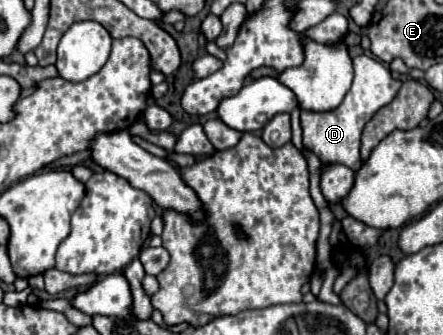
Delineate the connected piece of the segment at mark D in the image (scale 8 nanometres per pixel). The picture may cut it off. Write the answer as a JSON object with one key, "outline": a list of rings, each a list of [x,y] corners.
{"outline":[[[357,56],[353,58],[353,66],[355,66],[353,86],[345,94],[343,102],[335,110],[327,110],[327,112],[301,110],[301,128],[303,128],[303,146],[309,148],[313,154],[317,154],[321,160],[345,164],[351,170],[357,170],[361,166],[361,156],[359,156],[361,130],[381,106],[389,104],[395,98],[401,82],[391,78],[391,72],[375,58]]]}

